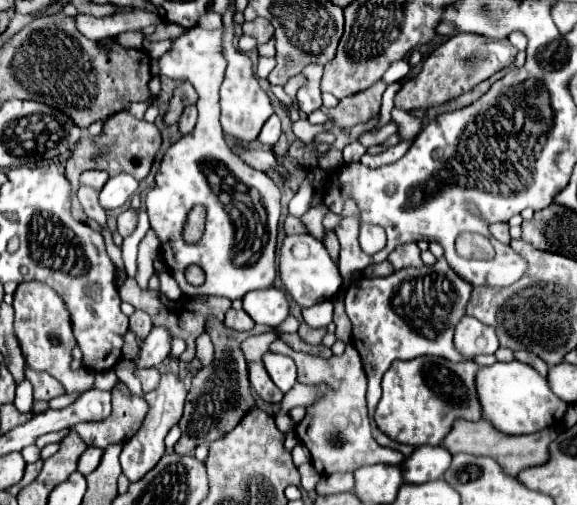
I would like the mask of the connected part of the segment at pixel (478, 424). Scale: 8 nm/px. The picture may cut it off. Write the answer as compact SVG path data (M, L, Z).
M458 419L458 423L454 423L454 427L450 429L450 435L446 435L446 439L442 441L442 447L446 447L452 455L472 453L472 455L492 457L504 467L504 471L508 475L518 475L526 467L542 465L548 461L548 445L552 439L556 439L556 435L558 435L556 431L558 429L548 427L538 433L532 433L532 435L504 435L504 433L496 431L486 419L480 419L480 421Z

